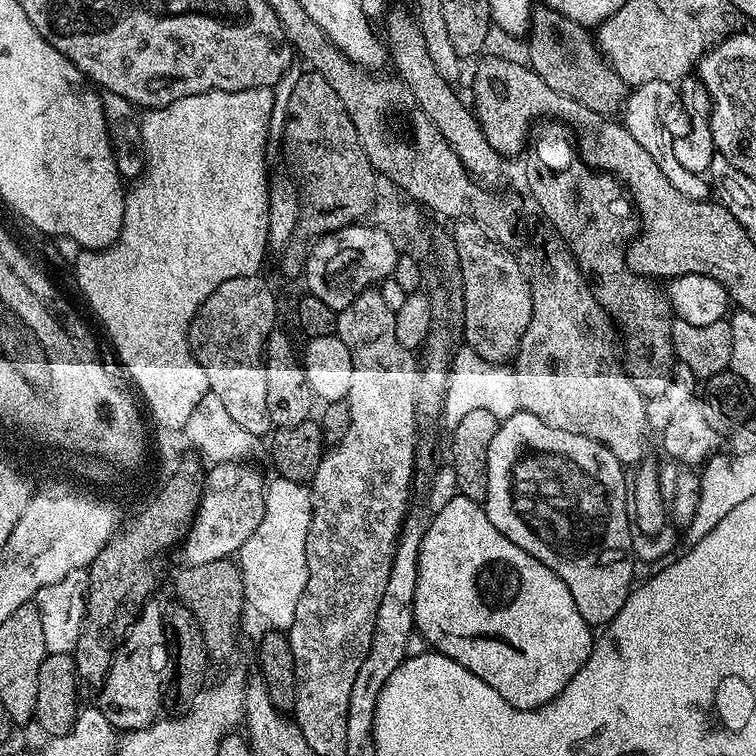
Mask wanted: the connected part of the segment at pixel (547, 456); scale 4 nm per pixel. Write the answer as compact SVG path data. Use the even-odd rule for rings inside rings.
M519 410L513 416L507 416L504 420L499 421L494 438L490 441L490 450L486 450L486 498L482 502L482 507L488 513L490 522L494 522L494 526L501 534L510 538L510 542L514 542L514 546L518 546L522 550L526 550L526 554L538 558L538 562L542 562L548 567L549 572L558 574L558 578L562 578L562 582L566 582L566 586L570 590L570 598L574 598L574 606L578 606L578 614L582 614L582 618L589 626L608 625L618 614L618 610L622 610L628 593L634 587L632 552L634 528L626 510L625 471L625 465L620 464L618 458L614 458L614 454L610 454L610 450L606 450L606 446L602 446L590 438L582 438L582 434L566 434L566 430L554 430L554 426L546 426L546 422L542 422L542 418L534 418L534 414Z

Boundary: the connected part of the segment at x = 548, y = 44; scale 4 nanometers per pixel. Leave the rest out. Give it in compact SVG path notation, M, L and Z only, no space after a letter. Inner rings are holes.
M536 6L532 9L532 22L528 26L528 57L526 63L533 68L550 86L550 90L558 90L566 98L574 98L582 106L601 114L612 114L625 103L626 85L622 78L598 54L598 48L591 39L584 40L585 29L568 20L558 10Z

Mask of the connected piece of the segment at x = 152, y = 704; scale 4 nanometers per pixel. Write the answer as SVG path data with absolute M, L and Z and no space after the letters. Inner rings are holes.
M149 602L140 617L128 627L112 657L106 682L98 697L100 713L112 727L125 733L148 728L161 715L160 691L164 688L164 671L170 668L170 649L164 633L164 609Z

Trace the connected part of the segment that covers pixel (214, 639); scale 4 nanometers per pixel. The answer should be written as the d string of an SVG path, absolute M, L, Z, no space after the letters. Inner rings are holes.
M217 562L215 564L203 564L194 566L189 564L181 567L181 572L176 576L176 596L175 599L191 608L198 626L202 630L202 638L206 642L206 650L213 661L220 660L223 656L228 656L236 648L236 623L240 620L241 601L245 599L243 582L239 567L228 562Z

